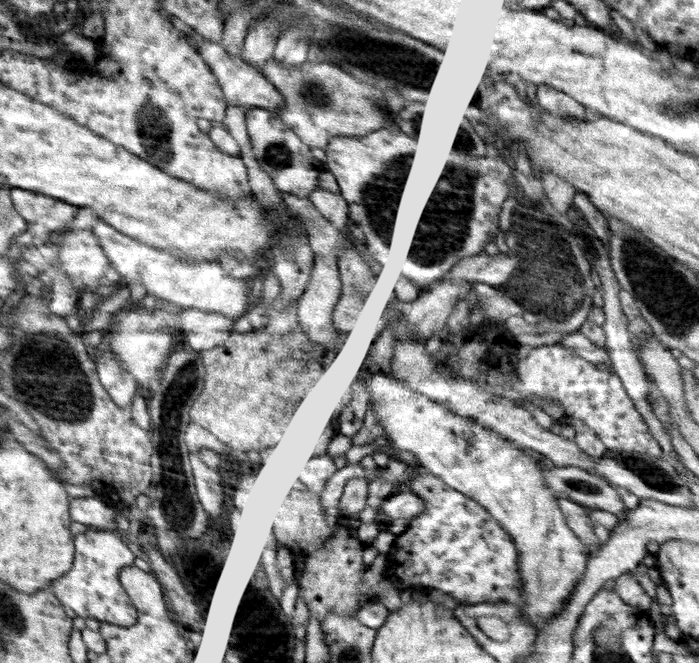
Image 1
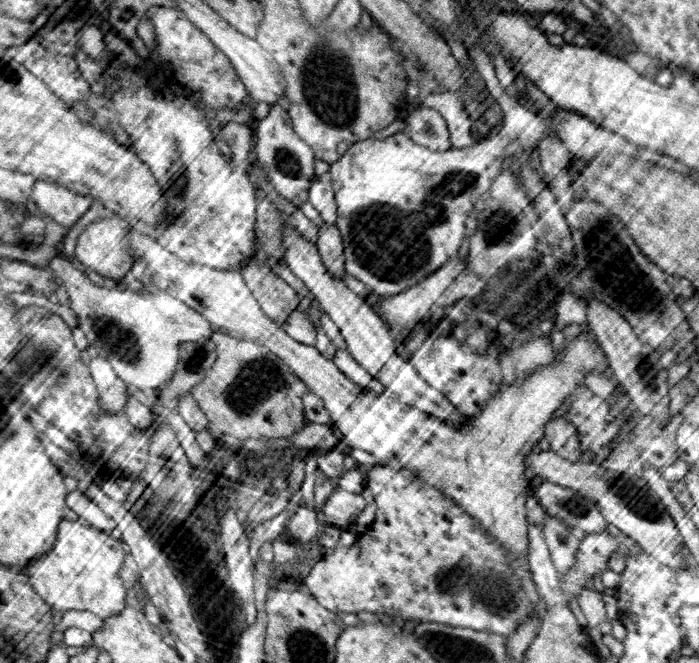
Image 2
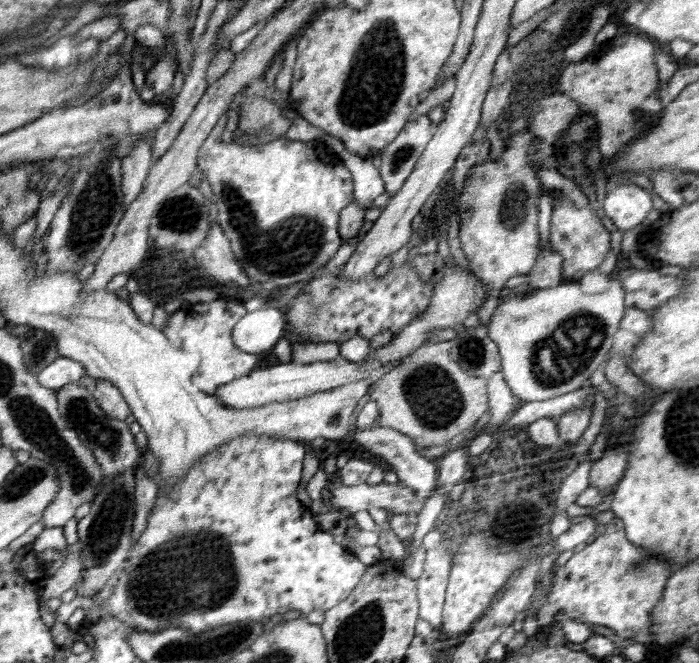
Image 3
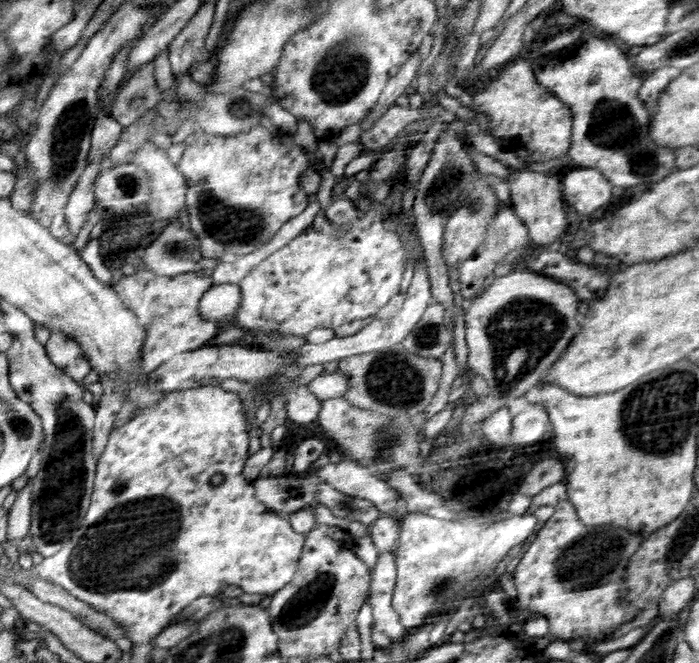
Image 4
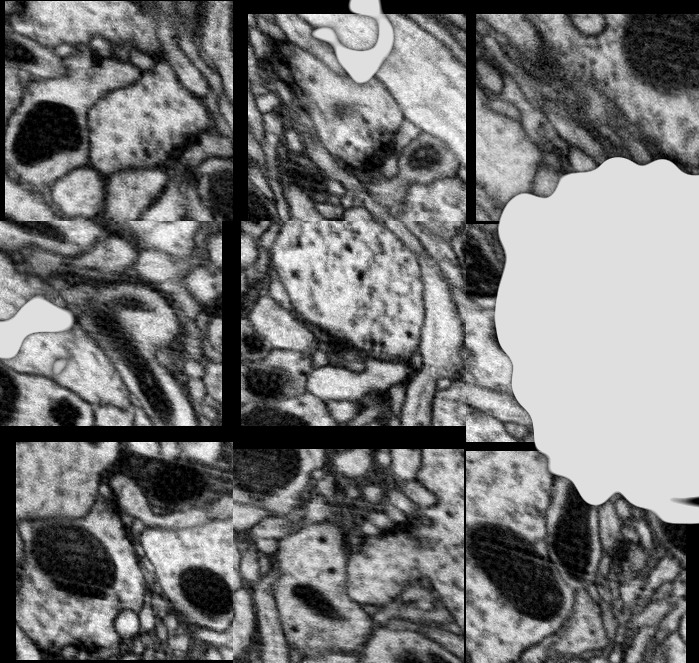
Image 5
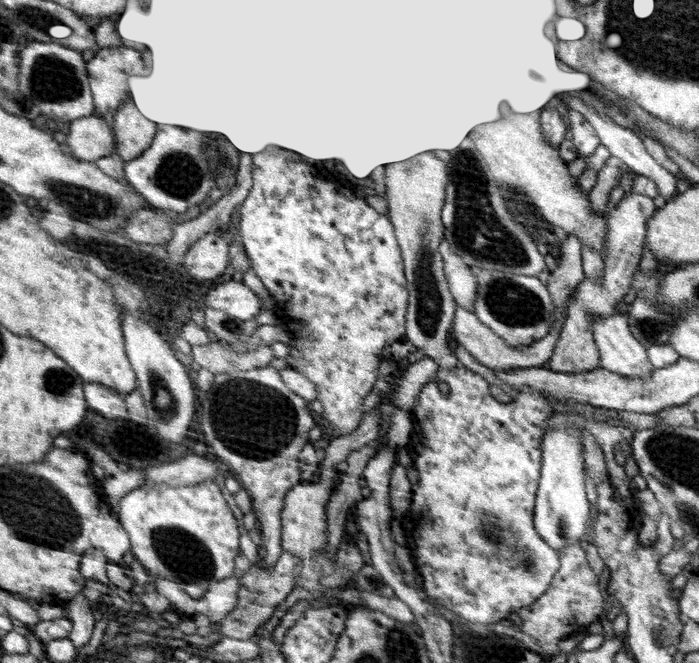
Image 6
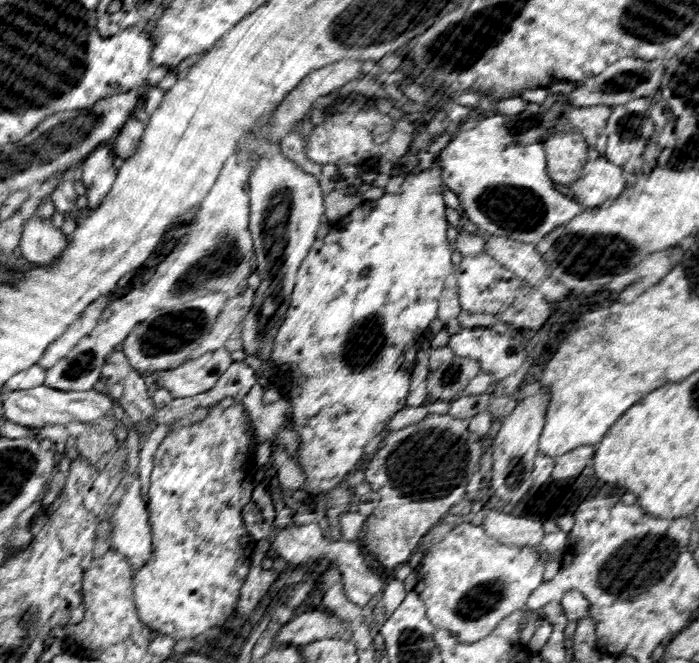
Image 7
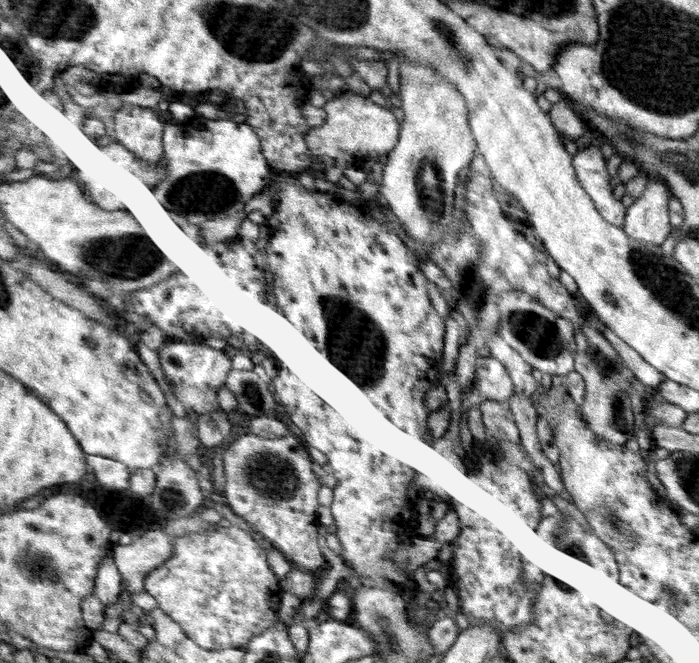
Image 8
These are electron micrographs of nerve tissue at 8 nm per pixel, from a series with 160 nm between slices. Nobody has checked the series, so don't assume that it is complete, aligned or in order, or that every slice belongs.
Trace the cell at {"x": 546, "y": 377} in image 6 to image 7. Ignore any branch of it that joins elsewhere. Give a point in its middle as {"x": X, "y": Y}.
{"x": 41, "y": 406}

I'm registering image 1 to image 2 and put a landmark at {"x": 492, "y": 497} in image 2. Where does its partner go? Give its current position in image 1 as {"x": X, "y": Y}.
{"x": 522, "y": 481}

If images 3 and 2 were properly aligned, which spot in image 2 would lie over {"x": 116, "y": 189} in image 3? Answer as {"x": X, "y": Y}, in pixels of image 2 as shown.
{"x": 579, "y": 208}

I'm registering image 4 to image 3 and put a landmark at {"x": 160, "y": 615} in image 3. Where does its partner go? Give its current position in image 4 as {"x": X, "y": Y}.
{"x": 108, "y": 585}

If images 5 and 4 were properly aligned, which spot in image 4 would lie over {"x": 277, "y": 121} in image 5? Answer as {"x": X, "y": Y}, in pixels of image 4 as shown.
{"x": 408, "y": 98}

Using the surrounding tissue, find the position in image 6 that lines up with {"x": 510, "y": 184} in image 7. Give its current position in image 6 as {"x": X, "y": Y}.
{"x": 188, "y": 143}

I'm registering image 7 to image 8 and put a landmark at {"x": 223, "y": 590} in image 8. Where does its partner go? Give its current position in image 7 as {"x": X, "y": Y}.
{"x": 465, "y": 579}

